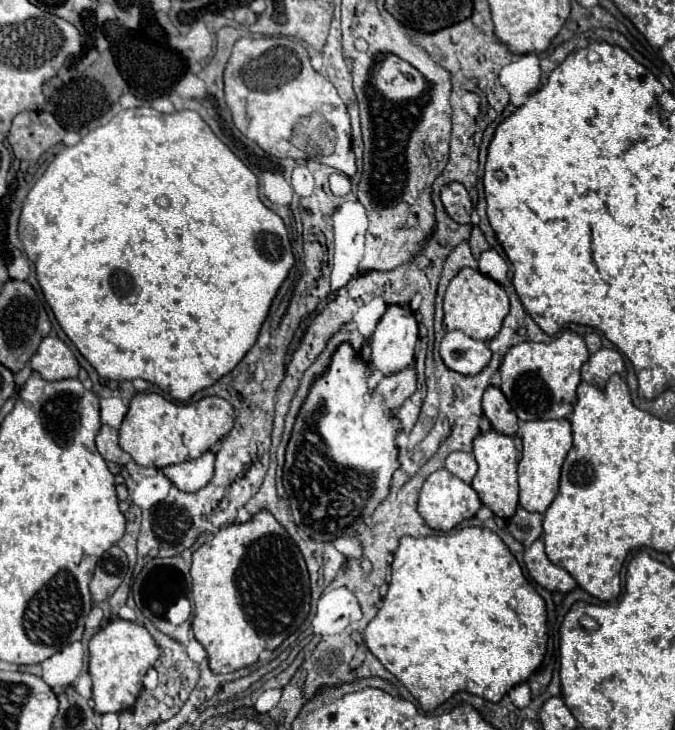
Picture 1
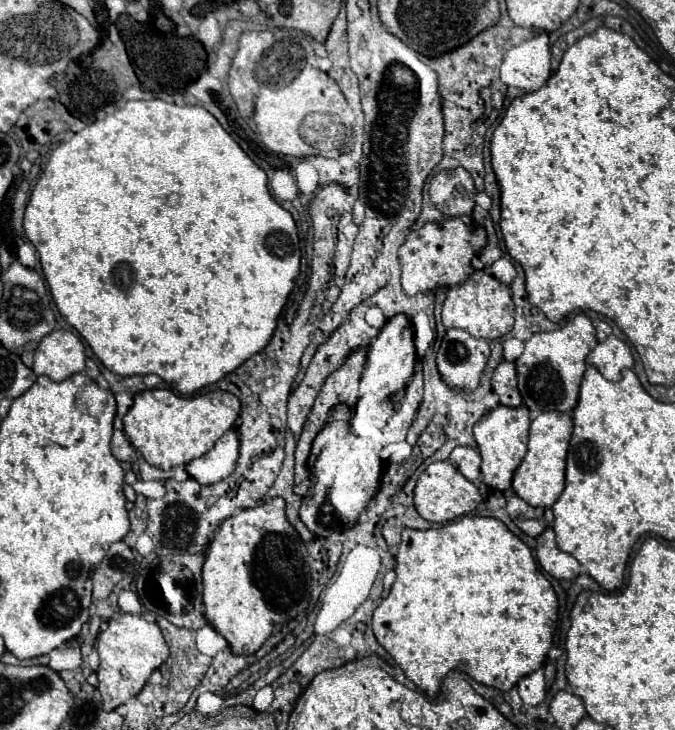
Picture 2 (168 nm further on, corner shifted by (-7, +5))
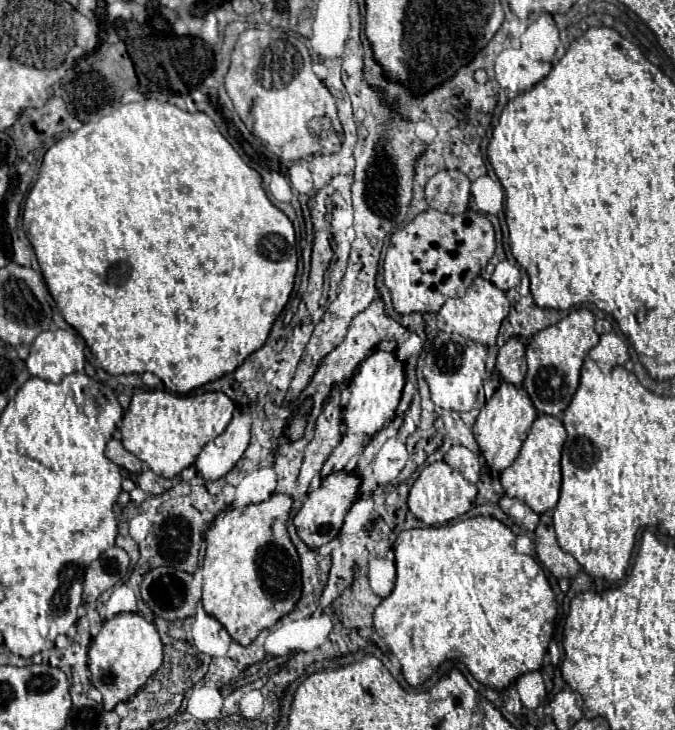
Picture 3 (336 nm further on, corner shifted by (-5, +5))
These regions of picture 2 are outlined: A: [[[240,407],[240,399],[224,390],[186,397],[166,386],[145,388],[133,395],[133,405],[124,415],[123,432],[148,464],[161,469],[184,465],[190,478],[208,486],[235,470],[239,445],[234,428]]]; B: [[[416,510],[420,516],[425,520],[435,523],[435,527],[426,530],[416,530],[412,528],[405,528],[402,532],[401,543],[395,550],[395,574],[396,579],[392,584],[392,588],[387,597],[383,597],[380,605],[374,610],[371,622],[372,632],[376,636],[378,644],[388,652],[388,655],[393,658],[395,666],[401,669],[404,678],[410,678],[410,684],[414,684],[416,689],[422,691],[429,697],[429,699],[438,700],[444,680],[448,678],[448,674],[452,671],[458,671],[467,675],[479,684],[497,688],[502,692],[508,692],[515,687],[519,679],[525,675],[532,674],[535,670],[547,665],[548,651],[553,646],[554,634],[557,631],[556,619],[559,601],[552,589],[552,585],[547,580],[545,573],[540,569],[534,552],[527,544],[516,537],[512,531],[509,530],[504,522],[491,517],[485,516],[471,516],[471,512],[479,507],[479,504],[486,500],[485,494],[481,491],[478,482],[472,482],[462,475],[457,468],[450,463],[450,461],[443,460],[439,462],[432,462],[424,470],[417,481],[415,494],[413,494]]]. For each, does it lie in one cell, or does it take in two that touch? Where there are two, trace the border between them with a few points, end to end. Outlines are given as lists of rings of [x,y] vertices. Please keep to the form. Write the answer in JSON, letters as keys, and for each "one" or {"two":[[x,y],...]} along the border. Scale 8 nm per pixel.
{"A":{"two":[[233,430],[227,430],[209,449],[184,465]]},"B":{"two":[[469,515],[459,515],[451,521],[436,526]]}}

